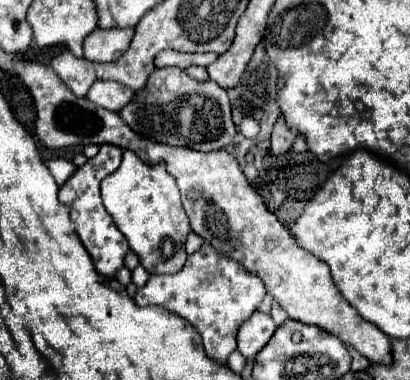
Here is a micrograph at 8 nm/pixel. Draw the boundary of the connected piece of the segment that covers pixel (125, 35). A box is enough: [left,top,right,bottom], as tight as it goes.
[84,29,134,63]

